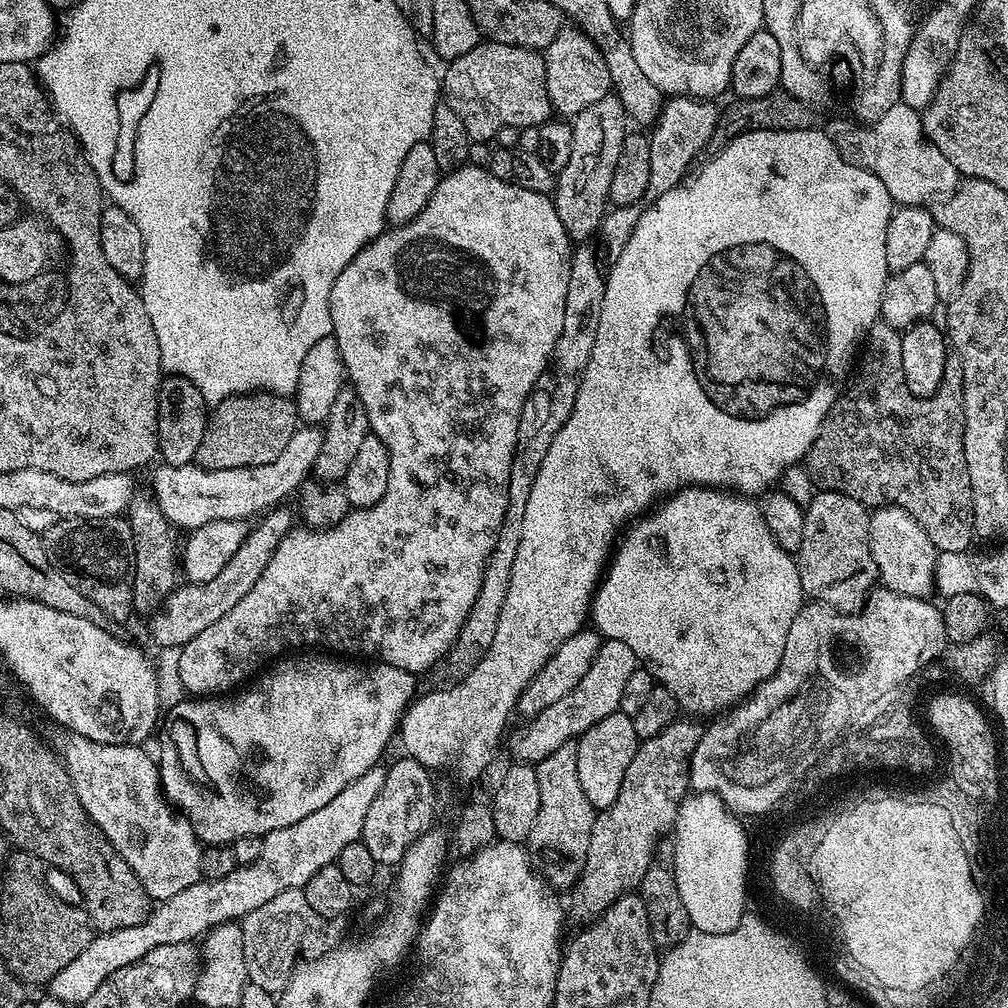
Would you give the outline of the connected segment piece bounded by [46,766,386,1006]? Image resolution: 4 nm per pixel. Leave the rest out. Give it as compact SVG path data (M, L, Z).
M380 766L371 768L362 774L362 778L354 778L354 782L350 782L342 794L326 802L322 810L306 814L306 818L294 822L294 826L286 826L263 836L259 841L260 849L249 864L241 863L222 878L202 878L194 886L186 886L182 894L174 894L168 900L159 901L149 911L148 917L138 922L138 926L104 930L93 935L86 950L82 950L74 962L58 970L58 974L48 981L46 988L52 991L49 992L51 999L61 1000L70 1006L83 1006L86 998L90 998L90 994L94 994L94 990L98 990L98 986L102 986L102 982L114 974L114 970L130 966L135 960L150 954L150 950L158 950L158 946L167 944L199 941L209 929L222 923L242 920L251 910L258 909L275 895L288 889L301 889L314 874L318 874L318 870L322 870L322 866L334 864L345 846L360 839L366 813L370 811L374 798L378 798L382 782L386 782L385 769Z

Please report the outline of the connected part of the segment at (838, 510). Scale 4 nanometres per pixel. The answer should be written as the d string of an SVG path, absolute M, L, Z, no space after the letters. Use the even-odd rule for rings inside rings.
M817 491L804 509L802 546L794 553L798 578L809 601L827 604L835 612L859 609L878 584L874 554L868 545L869 509L841 492Z

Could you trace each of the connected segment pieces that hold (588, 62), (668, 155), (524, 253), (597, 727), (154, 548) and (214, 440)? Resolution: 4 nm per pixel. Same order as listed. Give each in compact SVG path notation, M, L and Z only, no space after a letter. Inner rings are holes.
M565 26L560 29L560 33L550 42L550 46L542 49L544 65L546 66L546 90L552 103L553 113L560 118L571 118L577 116L586 106L592 106L598 102L598 98L609 95L612 90L610 82L610 70L606 70L606 61L600 53L600 45L594 43L586 33L581 32L575 26Z
M673 96L660 105L660 117L651 125L648 145L650 146L650 186L647 199L657 200L666 190L674 190L689 175L692 159L707 149L714 134L718 108L715 103L695 100L693 96Z
M469 162L463 168L441 175L433 196L413 220L389 227L375 236L346 266L346 270L338 274L330 290L330 336L336 340L343 375L362 402L371 435L379 438L388 451L390 478L386 482L386 494L382 494L374 506L348 511L340 522L329 528L292 527L282 542L278 542L274 554L270 554L270 562L266 562L266 570L262 570L262 578L254 582L250 594L246 594L234 610L222 614L214 626L202 630L180 649L178 672L187 693L212 698L225 690L235 689L240 686L235 684L242 683L263 660L271 661L289 650L307 649L304 648L307 644L312 650L327 650L348 658L367 658L372 662L398 666L398 670L413 674L421 674L447 657L474 606L486 558L490 558L490 550L494 550L494 542L502 526L510 486L510 462L518 442L518 418L522 414L522 406L534 382L538 382L538 374L544 372L552 356L554 342L558 342L558 334L562 334L573 251L573 243L558 218L551 195L506 182L487 167Z
M621 711L606 714L602 722L594 722L594 726L590 726L590 730L576 740L578 782L582 786L582 794L586 794L586 802L590 802L592 808L603 810L612 805L622 786L622 778L626 778L626 766L630 766L630 758L634 758L637 743L632 717Z
M133 499L129 504L126 519L132 531L132 609L133 613L145 612L151 614L163 604L164 599L172 593L172 589L177 587L176 572L178 576L178 544L172 541L174 535L168 520L161 514L159 508L151 499Z
M243 392L240 396L227 396L211 409L207 417L195 463L210 470L230 470L274 462L297 427L296 407L289 397L276 396L272 392Z

